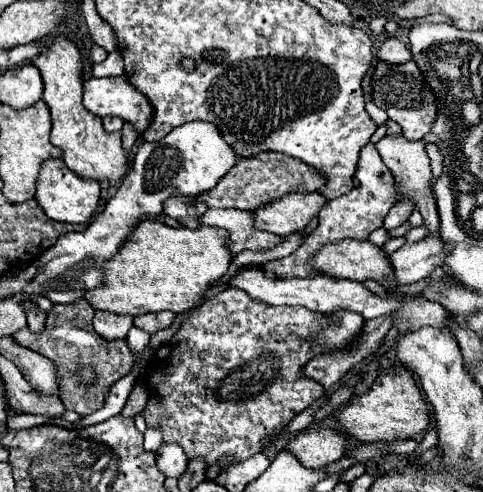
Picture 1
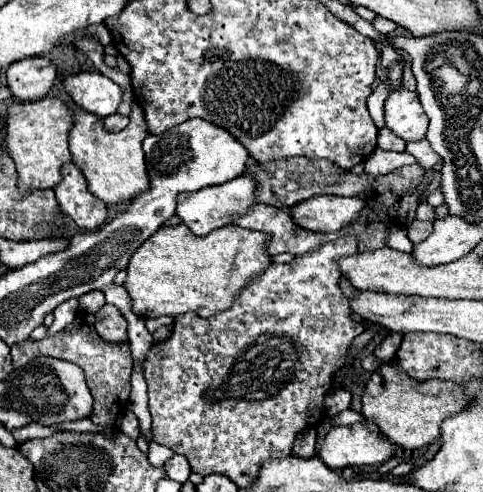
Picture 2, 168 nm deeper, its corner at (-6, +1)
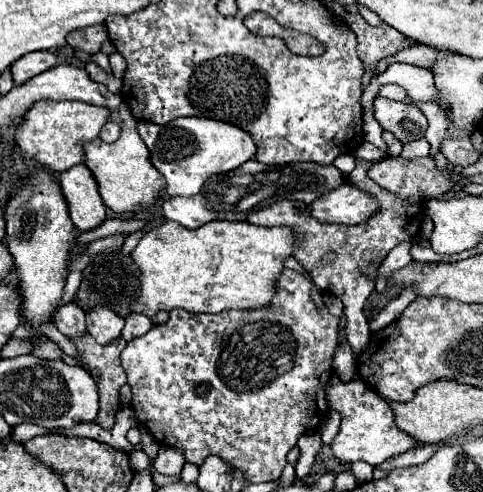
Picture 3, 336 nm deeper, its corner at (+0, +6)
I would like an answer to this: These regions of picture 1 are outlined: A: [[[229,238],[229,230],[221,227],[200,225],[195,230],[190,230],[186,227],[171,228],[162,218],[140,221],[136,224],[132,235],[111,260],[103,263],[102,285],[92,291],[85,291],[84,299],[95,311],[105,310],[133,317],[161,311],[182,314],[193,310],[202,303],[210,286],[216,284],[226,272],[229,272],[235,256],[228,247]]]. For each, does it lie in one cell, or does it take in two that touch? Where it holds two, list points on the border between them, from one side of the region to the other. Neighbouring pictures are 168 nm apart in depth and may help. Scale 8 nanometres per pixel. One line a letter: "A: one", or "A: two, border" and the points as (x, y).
A: one

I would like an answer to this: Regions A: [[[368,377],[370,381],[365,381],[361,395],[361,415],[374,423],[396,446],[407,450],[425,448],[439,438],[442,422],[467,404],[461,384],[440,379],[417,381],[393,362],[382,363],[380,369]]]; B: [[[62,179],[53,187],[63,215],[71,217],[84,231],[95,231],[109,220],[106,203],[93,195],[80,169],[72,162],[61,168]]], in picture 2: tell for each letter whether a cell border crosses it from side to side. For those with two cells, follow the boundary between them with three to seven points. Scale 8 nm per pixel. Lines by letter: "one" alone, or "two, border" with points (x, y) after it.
A: one
B: one

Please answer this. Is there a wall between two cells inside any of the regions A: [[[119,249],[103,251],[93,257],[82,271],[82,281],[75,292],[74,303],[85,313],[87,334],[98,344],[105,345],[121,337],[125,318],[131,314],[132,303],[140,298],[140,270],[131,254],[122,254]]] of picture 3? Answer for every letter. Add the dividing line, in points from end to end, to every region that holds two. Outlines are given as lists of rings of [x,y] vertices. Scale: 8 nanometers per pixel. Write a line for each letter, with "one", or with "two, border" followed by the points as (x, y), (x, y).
A: two, border (85, 313), (96, 306), (109, 307), (124, 319)

